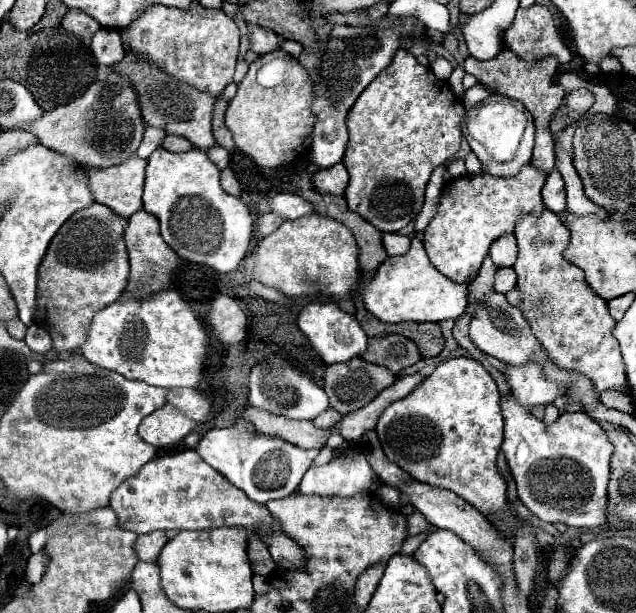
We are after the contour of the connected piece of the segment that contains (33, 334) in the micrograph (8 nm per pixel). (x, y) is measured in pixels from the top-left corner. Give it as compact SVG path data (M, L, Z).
M37 324L29 326L27 336L25 336L25 342L37 354L49 354L53 350L53 340L51 340L49 332L45 328L37 326Z

